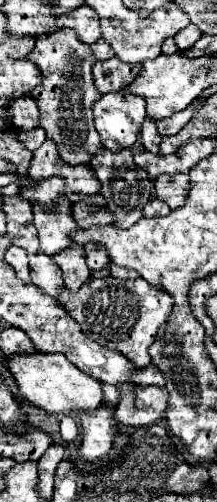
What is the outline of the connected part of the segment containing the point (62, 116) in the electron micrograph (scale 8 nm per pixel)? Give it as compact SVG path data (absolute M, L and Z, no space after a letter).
M62 28L54 34L38 36L34 50L26 56L30 62L38 64L42 72L42 84L30 92L40 110L40 126L46 130L46 138L58 144L58 154L66 164L90 164L90 156L102 146L100 136L94 128L92 104L102 96L96 90L92 78L92 66L96 62L88 44L76 38L76 32Z

